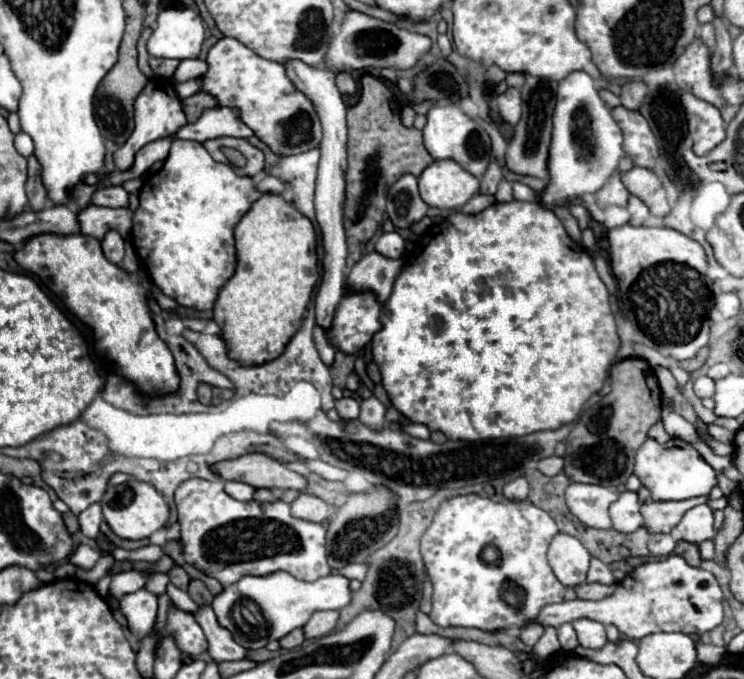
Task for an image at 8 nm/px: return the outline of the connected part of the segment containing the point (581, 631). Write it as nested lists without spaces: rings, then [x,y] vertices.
[[[580,618],[572,622],[576,634],[578,634],[578,642],[584,648],[592,648],[592,650],[600,650],[608,638],[606,638],[606,630],[600,622],[588,620],[588,618]]]

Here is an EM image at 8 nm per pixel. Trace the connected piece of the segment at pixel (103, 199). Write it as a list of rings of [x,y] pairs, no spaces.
[[[104,186],[104,188],[98,188],[94,192],[92,204],[122,208],[122,206],[128,206],[128,194],[126,194],[126,190],[122,186]]]

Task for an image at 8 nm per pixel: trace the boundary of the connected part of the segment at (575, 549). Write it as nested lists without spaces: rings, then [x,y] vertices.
[[[556,534],[548,548],[548,562],[564,586],[578,586],[586,580],[590,554],[578,538]]]

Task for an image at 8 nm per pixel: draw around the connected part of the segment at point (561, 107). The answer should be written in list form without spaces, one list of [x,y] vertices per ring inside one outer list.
[[[574,72],[560,82],[552,120],[554,130],[548,156],[548,182],[544,190],[538,192],[538,204],[546,210],[570,206],[572,200],[584,194],[596,194],[616,172],[618,162],[624,156],[622,130],[586,72]]]

